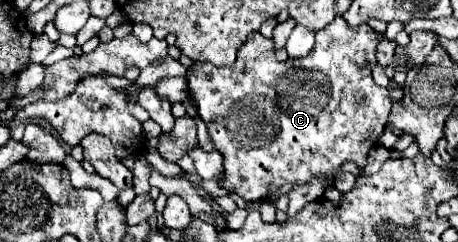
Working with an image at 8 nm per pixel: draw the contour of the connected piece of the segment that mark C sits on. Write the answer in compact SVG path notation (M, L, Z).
M335 16L317 36L309 56L277 62L273 40L261 32L253 32L237 52L233 66L195 62L187 70L188 94L197 104L197 114L207 124L213 148L223 156L223 178L219 186L239 194L243 200L263 200L287 184L301 186L313 176L337 172L353 154L367 154L377 144L391 106L403 96L401 90L395 94L389 88L379 88L371 78L371 68L377 62L375 48L383 38L381 32L367 24L349 28L343 16Z

